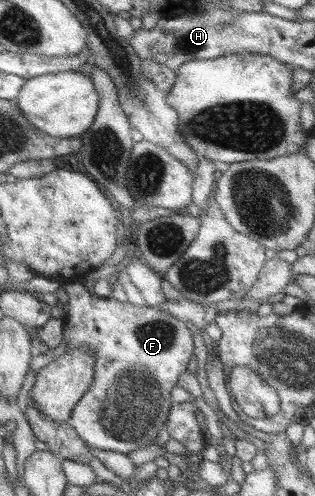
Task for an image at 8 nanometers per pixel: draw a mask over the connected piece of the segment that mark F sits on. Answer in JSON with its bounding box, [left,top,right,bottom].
[62,281,194,454]

